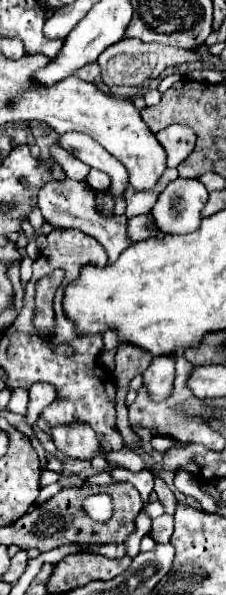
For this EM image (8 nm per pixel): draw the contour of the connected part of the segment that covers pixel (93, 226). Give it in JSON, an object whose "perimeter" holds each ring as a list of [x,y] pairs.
{"perimeter":[[[61,180],[61,182],[48,182],[38,192],[38,206],[41,209],[45,222],[51,226],[61,228],[77,228],[95,240],[105,248],[109,262],[115,262],[119,254],[131,244],[127,238],[127,218],[125,216],[103,216],[95,212],[95,194],[85,182],[77,180]]]}

